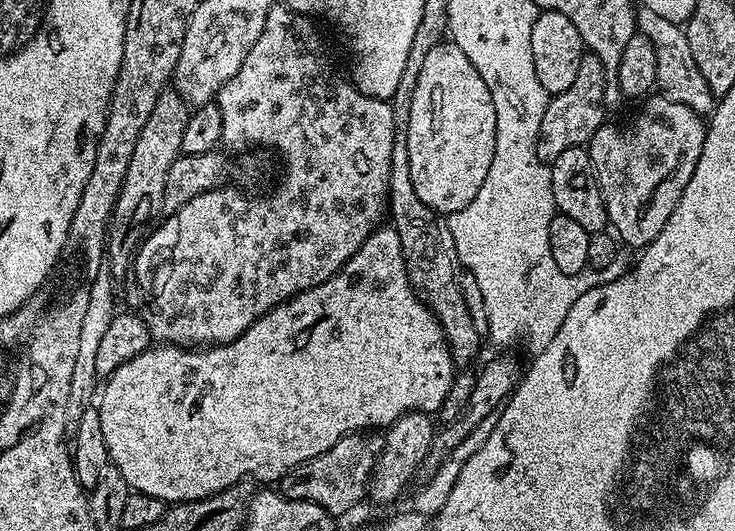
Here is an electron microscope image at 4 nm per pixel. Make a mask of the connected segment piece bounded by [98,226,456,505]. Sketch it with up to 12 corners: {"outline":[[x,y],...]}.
{"outline":[[392,226],[229,344],[103,381],[109,461],[173,505],[439,413]]}

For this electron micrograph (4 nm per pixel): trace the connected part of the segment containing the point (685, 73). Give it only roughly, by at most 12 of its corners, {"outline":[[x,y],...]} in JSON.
{"outline":[[641,7],[658,61],[659,95],[702,118],[714,97],[684,28]]}

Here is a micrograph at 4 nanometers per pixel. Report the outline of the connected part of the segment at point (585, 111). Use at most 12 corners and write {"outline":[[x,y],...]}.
{"outline":[[591,54],[542,114],[540,160],[583,148],[605,123],[609,80]]}

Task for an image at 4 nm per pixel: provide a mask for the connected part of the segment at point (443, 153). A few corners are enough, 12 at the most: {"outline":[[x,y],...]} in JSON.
{"outline":[[457,44],[430,50],[408,124],[418,198],[470,206],[496,115]]}

